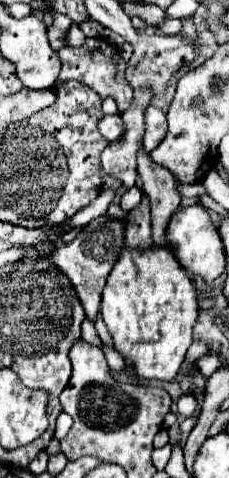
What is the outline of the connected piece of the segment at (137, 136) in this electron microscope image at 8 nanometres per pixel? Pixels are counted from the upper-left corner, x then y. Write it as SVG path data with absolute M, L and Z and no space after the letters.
M145 89L135 91L133 105L121 113L125 123L125 133L119 141L113 141L101 153L101 165L107 175L121 181L121 189L129 189L137 181L137 151L143 145L145 133L145 109L151 105L149 93Z

